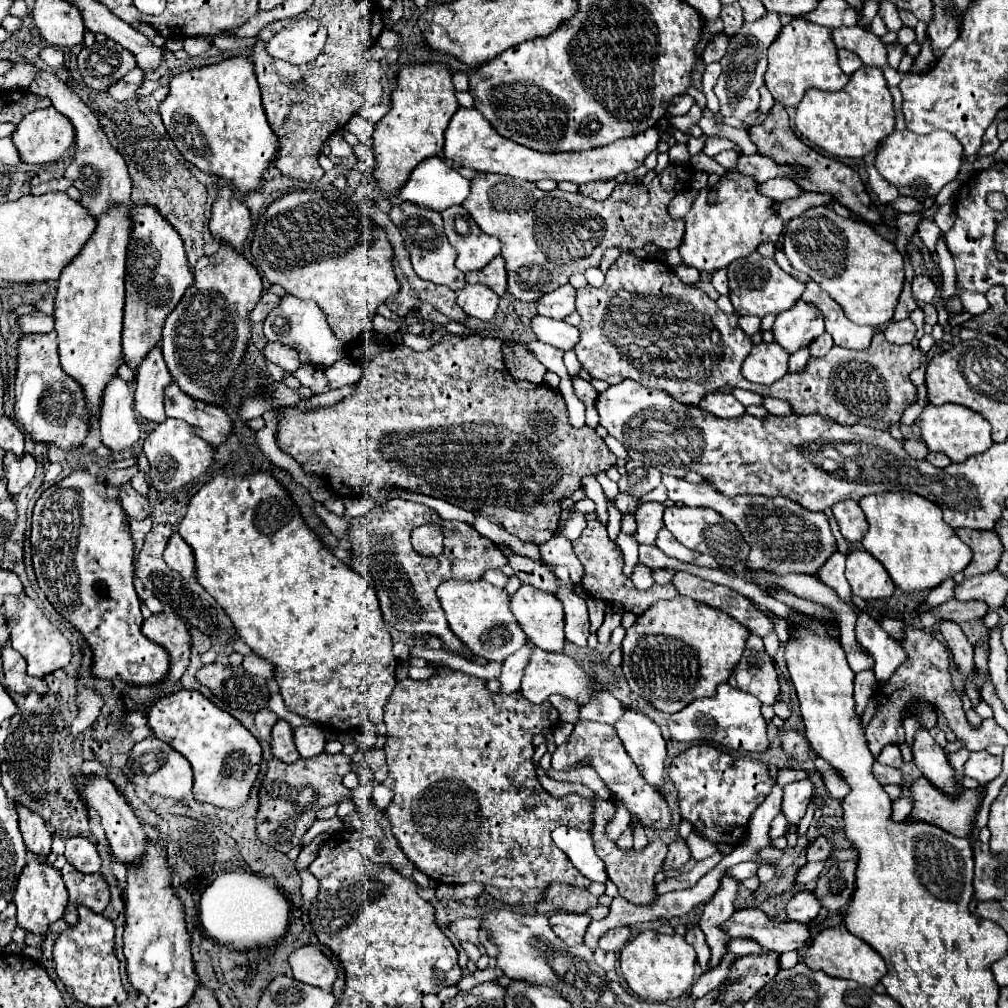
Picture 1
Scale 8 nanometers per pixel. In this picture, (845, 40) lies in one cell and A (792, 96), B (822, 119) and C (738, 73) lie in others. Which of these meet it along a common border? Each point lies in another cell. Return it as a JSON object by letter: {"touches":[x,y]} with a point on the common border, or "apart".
{"A":{"touches":[832,39]},"B":{"touches":[873,65]},"C":"apart"}

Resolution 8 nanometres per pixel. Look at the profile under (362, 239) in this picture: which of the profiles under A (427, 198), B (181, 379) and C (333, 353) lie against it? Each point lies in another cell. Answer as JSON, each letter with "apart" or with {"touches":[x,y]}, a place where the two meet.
{"A":"apart","B":{"touches":[256,267]},"C":{"touches":[323,313]}}

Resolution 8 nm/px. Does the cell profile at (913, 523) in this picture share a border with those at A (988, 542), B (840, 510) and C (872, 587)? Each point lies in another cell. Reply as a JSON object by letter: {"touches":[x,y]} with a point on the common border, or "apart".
{"A":{"touches":[968,546]},"B":{"touches":[865,520]},"C":{"touches":[882,566]}}

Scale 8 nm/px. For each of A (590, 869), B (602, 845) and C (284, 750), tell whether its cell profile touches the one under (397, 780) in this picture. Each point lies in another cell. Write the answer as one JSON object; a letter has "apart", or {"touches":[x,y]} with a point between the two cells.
{"A":{"touches":[564,852]},"B":{"touches":[590,814]},"C":"apart"}

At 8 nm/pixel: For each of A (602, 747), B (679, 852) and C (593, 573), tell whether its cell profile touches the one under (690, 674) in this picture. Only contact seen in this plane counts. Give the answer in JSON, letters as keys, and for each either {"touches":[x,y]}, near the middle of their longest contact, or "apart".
{"A":"apart","B":"apart","C":{"touches":[655,602]}}

